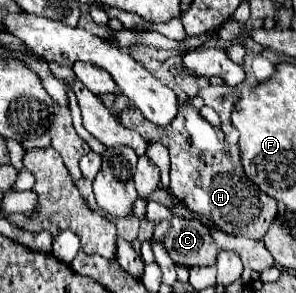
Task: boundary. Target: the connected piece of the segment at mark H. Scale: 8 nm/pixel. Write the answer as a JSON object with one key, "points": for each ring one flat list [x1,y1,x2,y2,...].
{"points":[[179,104,179,116,167,128,155,128,155,124,151,124,149,120,143,120,143,114,137,108,123,112,119,116,119,120,125,128,137,130,147,142,161,142,169,148,169,154,171,154,171,192,181,202,185,202,185,206,189,206,197,214,203,214,205,218,209,218,217,228,221,228,227,234,245,236,251,240,263,240,263,236,267,234,269,226,273,224,273,220,277,216,277,202,253,186,253,182,245,176,243,166,239,162,239,148,227,146,223,132,219,128,211,126,207,120,203,120,199,110,195,110,191,104]]}

